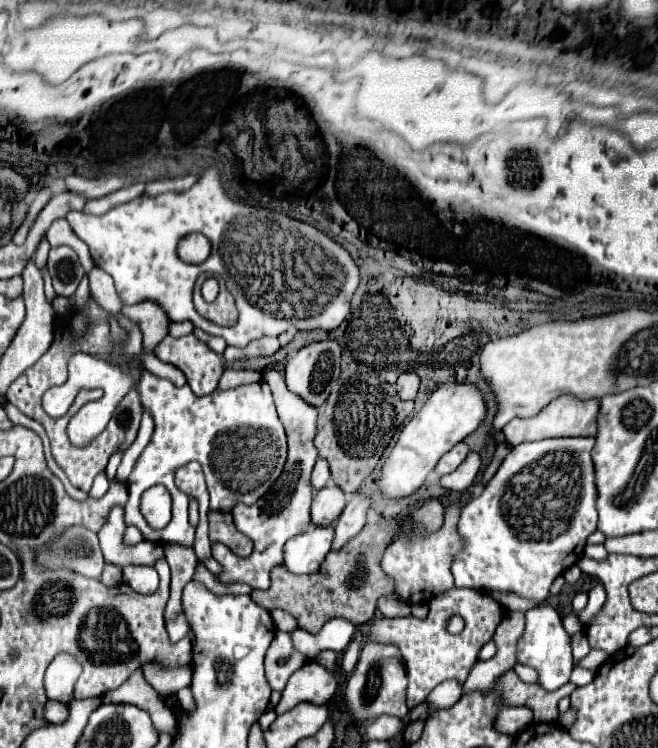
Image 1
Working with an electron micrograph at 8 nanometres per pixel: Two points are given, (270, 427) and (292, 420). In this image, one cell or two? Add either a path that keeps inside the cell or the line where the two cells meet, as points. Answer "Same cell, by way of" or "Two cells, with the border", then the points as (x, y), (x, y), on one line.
Two cells, with the border (275, 482), (277, 478), (281, 477), (281, 472), (284, 470), (288, 444), (283, 423), (276, 411), (270, 386), (265, 381), (262, 381)

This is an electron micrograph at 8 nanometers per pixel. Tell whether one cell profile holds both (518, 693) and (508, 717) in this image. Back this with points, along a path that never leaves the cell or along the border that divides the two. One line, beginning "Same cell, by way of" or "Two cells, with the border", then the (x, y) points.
Two cells, with the border (501, 702), (508, 703), (508, 705), (511, 706), (530, 708), (530, 710), (534, 712), (535, 723)

